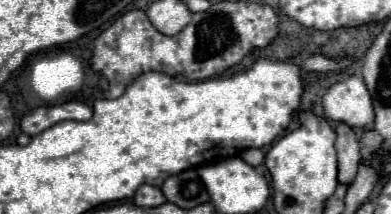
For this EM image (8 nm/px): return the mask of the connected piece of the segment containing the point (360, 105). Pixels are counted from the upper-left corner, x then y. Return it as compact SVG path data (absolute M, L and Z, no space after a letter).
M352 74L332 84L322 98L322 106L330 120L346 122L352 128L368 128L374 124L372 98L360 76Z

